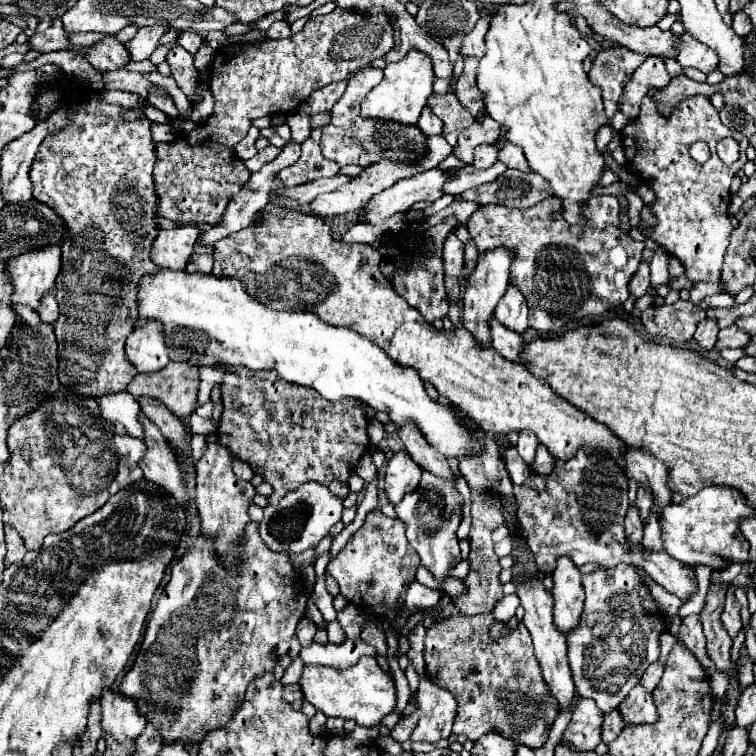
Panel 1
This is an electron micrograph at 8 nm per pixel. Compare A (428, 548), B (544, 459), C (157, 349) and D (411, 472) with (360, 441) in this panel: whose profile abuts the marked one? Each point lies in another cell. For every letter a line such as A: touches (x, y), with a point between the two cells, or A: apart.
A: apart
B: apart
C: apart
D: apart

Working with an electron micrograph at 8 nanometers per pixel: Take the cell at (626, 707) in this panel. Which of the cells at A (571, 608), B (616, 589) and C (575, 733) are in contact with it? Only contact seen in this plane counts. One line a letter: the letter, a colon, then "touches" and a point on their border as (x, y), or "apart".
A: apart
B: touches (626, 695)
C: apart

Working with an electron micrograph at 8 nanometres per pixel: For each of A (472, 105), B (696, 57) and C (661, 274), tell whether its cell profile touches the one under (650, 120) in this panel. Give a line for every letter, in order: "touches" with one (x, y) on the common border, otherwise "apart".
A: apart
B: apart
C: touches (665, 250)

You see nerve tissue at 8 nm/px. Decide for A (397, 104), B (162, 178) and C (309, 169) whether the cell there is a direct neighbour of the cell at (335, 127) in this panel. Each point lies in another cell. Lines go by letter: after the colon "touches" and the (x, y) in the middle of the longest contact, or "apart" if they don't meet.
A: touches (380, 119)
B: touches (359, 70)
C: touches (326, 157)

